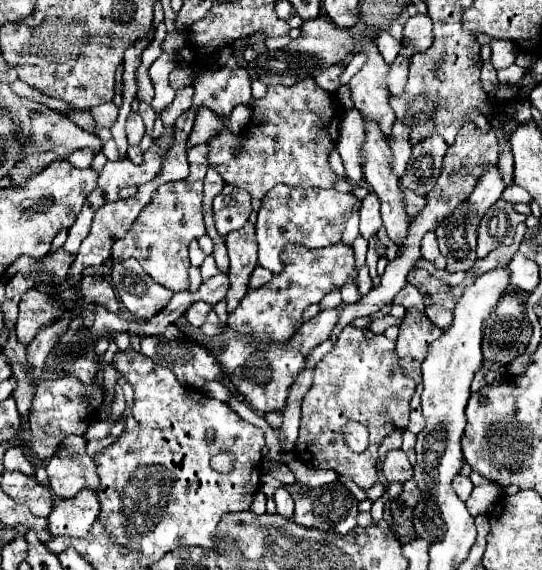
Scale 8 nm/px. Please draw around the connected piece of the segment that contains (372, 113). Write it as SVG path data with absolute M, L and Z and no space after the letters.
M365 33L359 35L353 55L357 53L365 53L367 61L361 67L361 71L349 81L353 103L363 115L367 115L369 119L375 119L379 127L383 127L383 133L389 137L391 127L395 123L395 115L391 107L387 107L387 99L391 95L387 87L383 87L383 79L389 71L389 65L381 57L375 37L371 35L365 35Z

